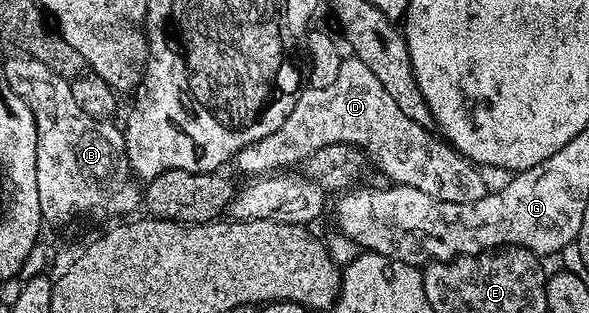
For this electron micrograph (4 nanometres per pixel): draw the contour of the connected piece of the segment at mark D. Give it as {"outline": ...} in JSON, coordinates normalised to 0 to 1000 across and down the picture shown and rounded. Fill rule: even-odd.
{"outline":[[[593,179],[581,195],[576,243],[569,243],[567,262],[555,268],[555,281],[525,275],[513,284],[504,304],[504,329],[494,371],[487,371],[487,383],[480,383],[480,396],[474,396],[474,409],[460,422],[460,435],[447,435],[447,447],[419,460],[419,473],[402,489],[399,530],[404,530],[413,553],[423,556],[416,562],[455,562],[486,537],[503,534],[497,530],[503,518],[504,527],[516,521],[518,508],[526,505],[535,482],[555,460],[586,454],[591,466],[608,466],[620,489],[621,508],[632,527],[635,518],[660,565],[662,585],[711,601],[711,613],[725,613],[725,626],[739,626],[739,639],[759,639],[766,652],[805,645],[818,633],[827,617],[823,569],[817,559],[822,553],[778,479],[769,476],[761,454],[747,438],[733,441],[728,425],[723,406],[705,396],[698,371],[684,371],[677,332],[664,319],[657,281],[643,268],[637,230],[630,230],[623,204],[616,204],[604,179]]]}

